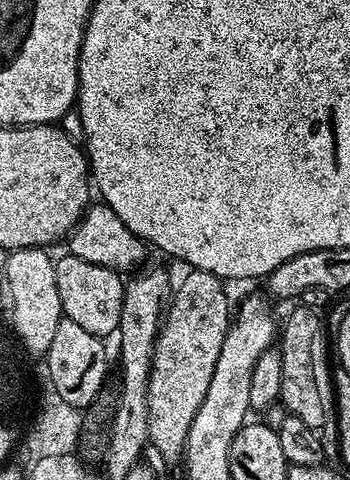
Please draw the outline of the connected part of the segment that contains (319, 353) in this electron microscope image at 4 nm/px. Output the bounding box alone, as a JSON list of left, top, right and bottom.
[278,305,334,429]

